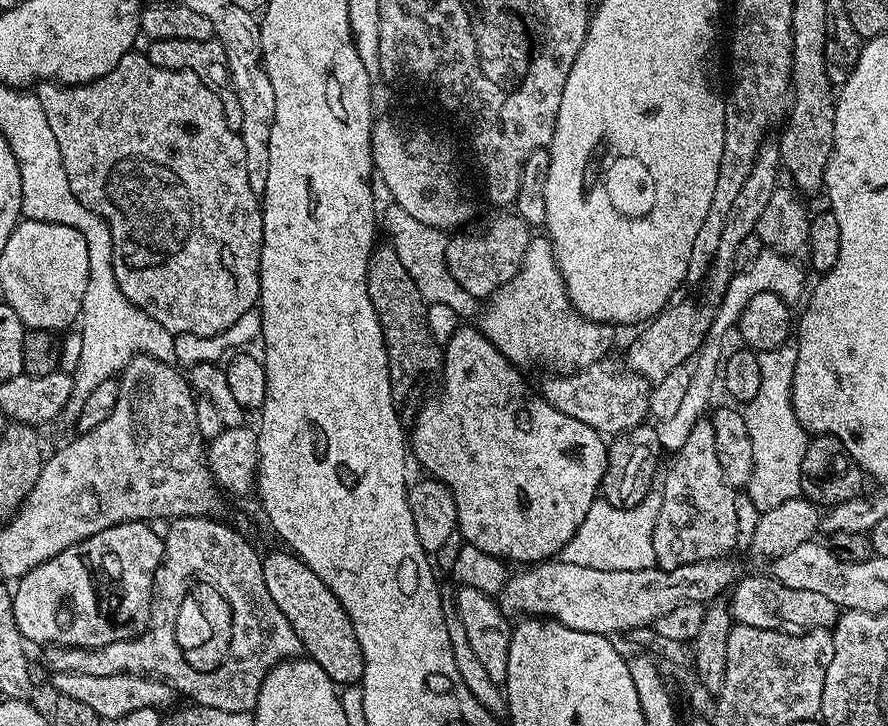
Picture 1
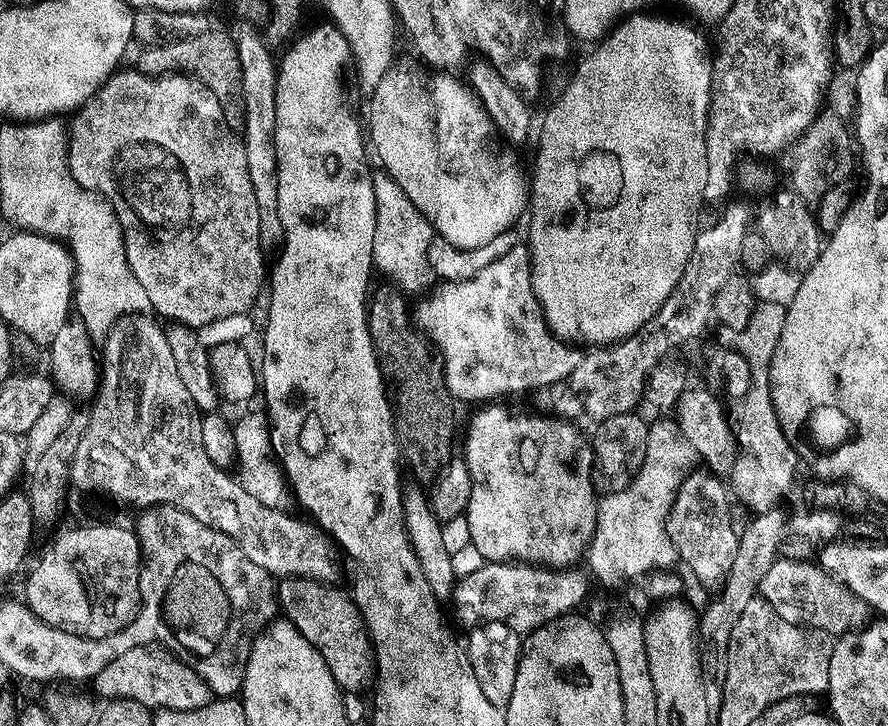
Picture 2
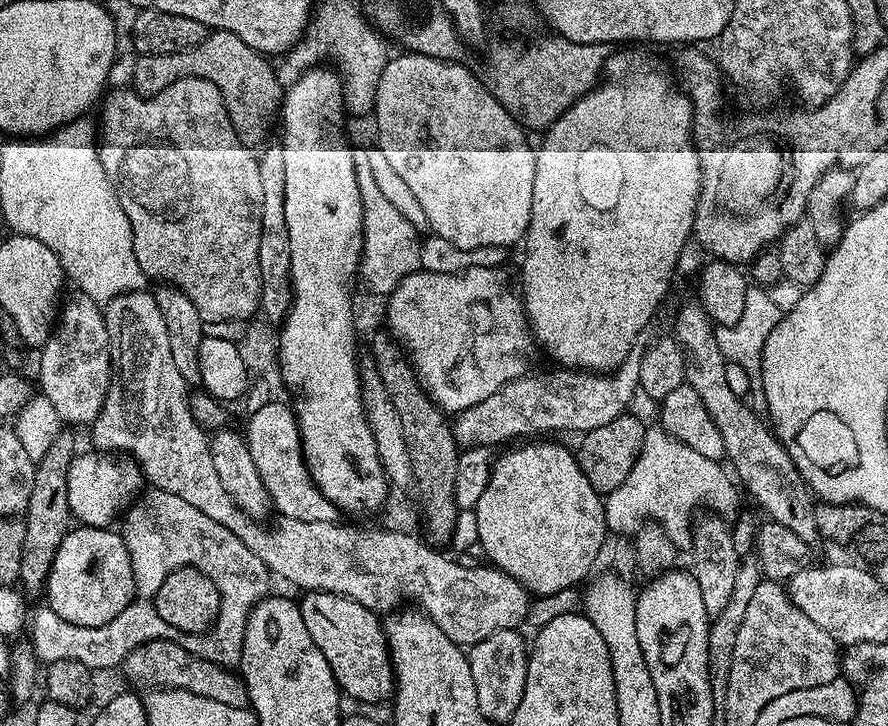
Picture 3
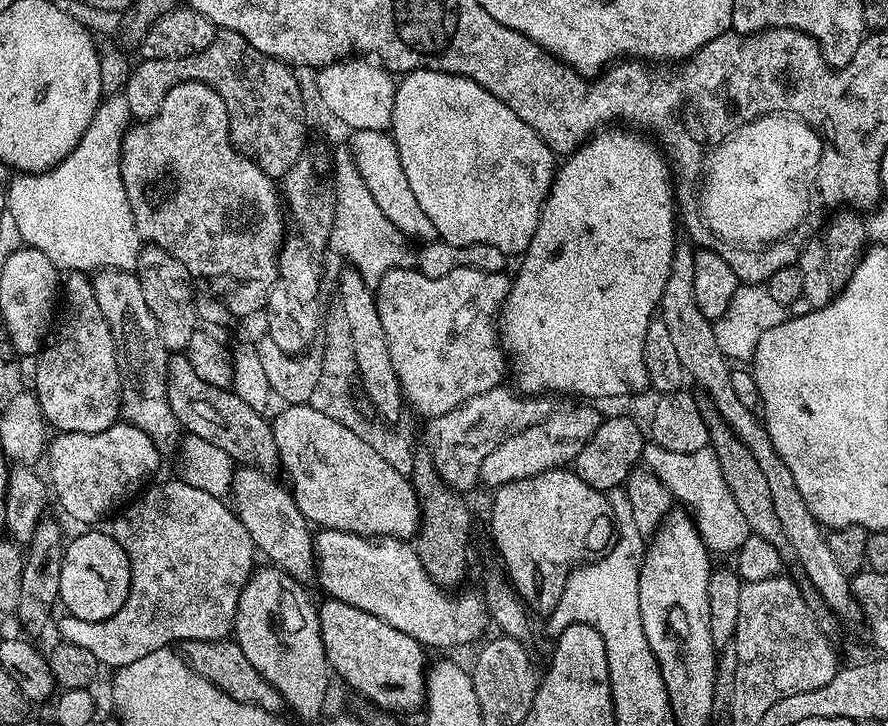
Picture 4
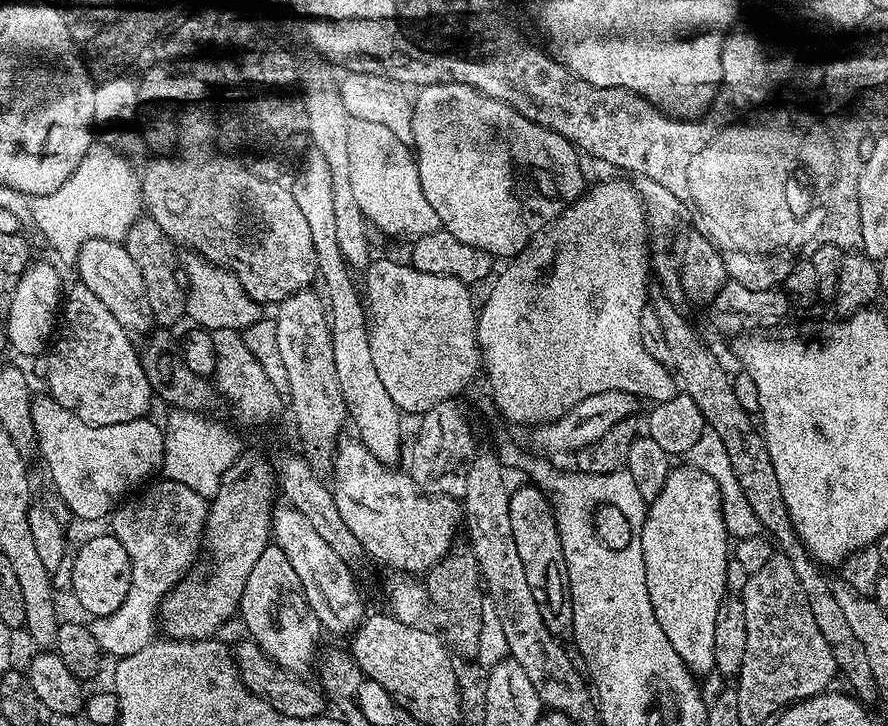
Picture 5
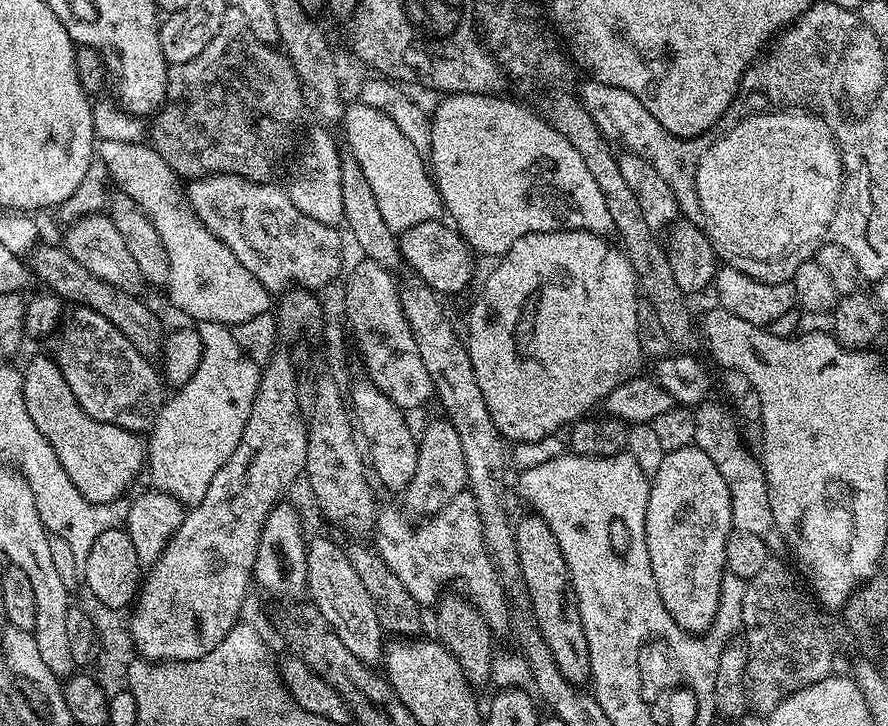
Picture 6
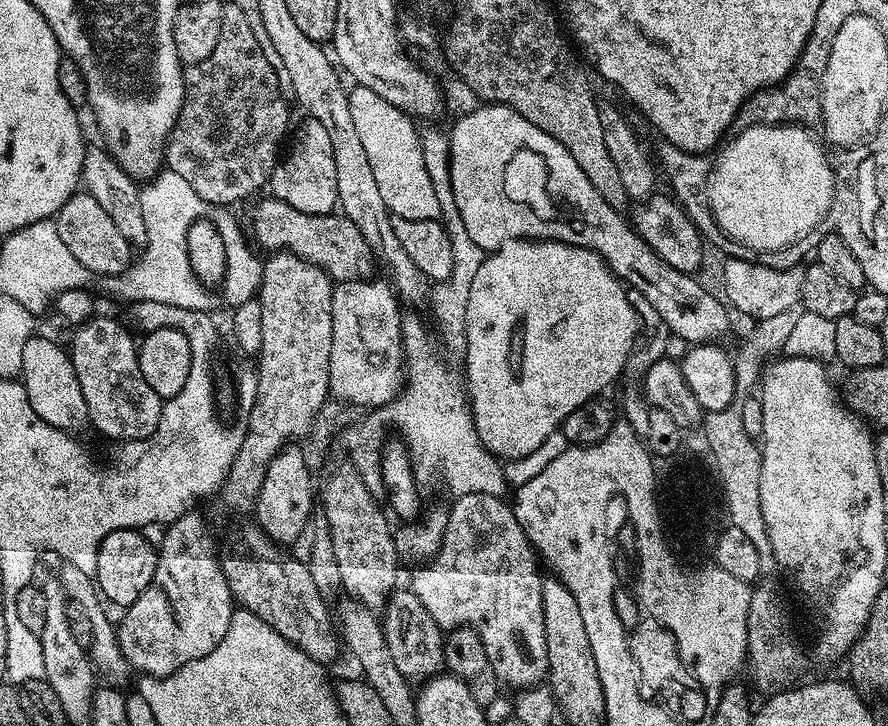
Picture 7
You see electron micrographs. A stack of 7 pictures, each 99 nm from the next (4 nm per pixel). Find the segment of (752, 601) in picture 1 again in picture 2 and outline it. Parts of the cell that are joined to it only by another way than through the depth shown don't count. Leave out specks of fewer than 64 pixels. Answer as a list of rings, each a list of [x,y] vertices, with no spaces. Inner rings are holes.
[[[780,558],[774,566],[770,566],[766,578],[762,578],[758,589],[759,595],[775,615],[782,617],[786,623],[793,626],[807,626],[820,634],[829,632],[832,638],[839,638],[845,636],[847,632],[863,629],[869,623],[868,605],[861,602],[849,588],[837,584],[835,580],[821,574],[815,567],[808,568],[805,572],[800,568],[803,567],[797,561]]]

